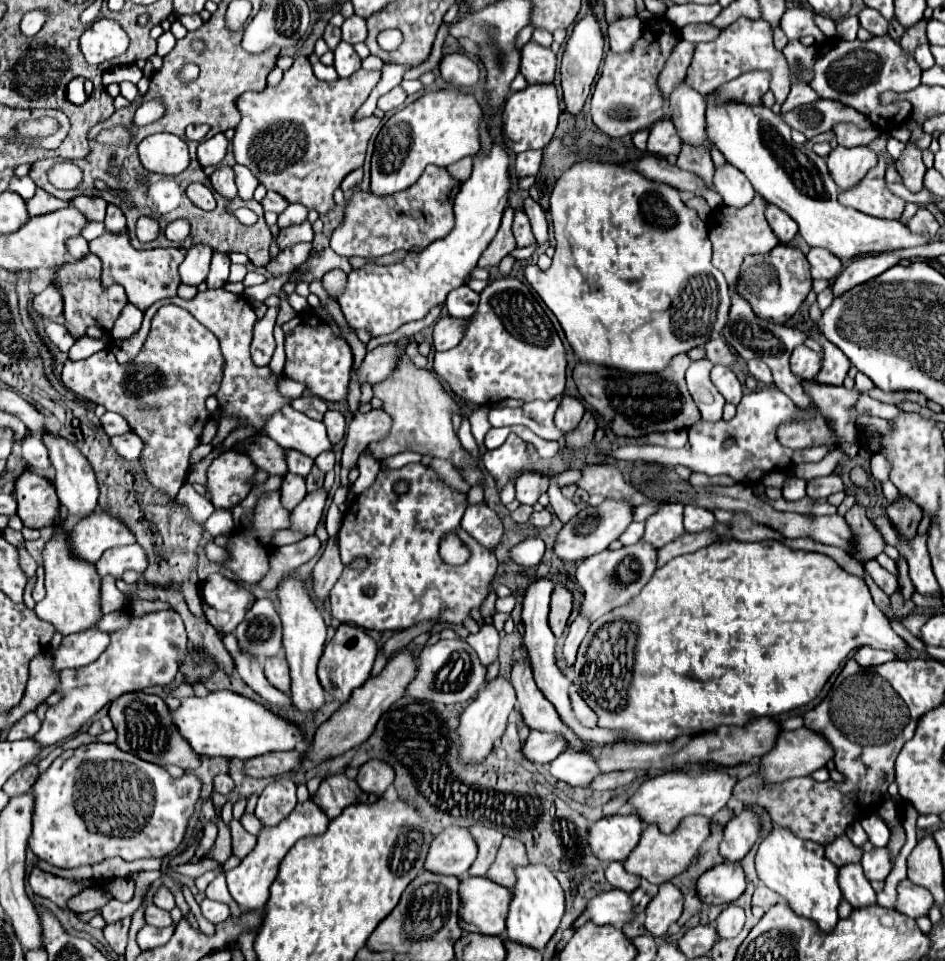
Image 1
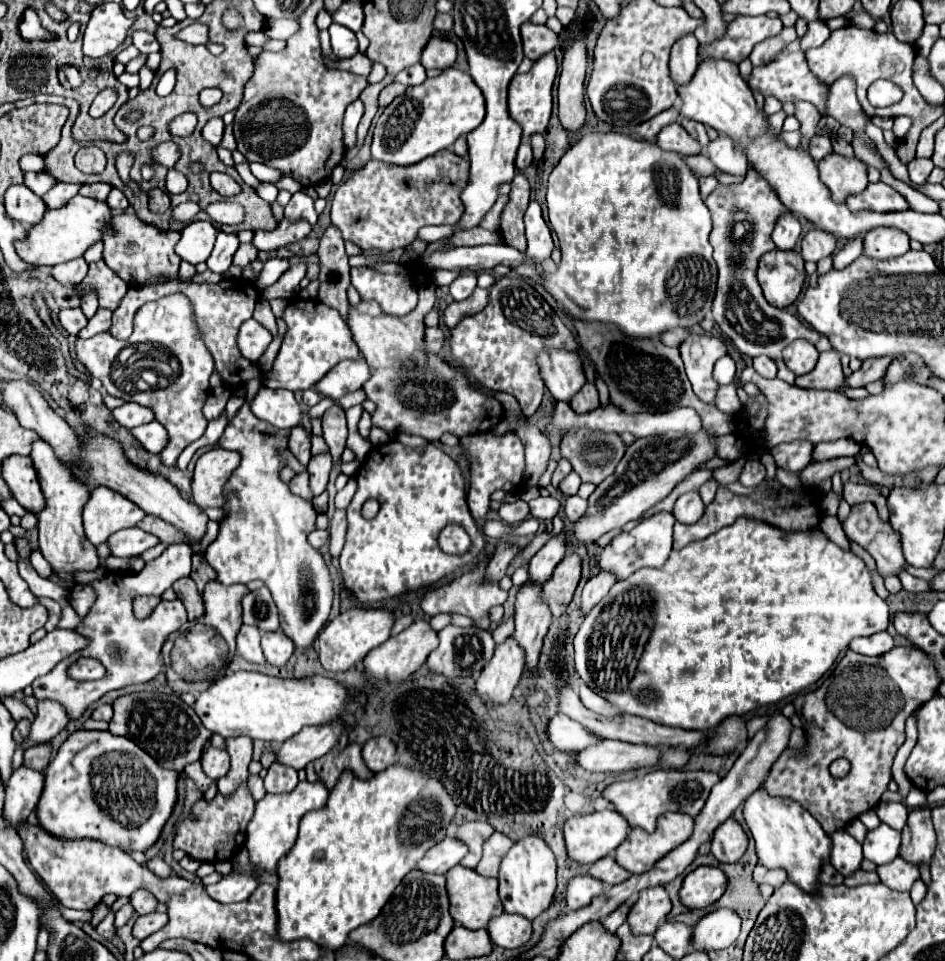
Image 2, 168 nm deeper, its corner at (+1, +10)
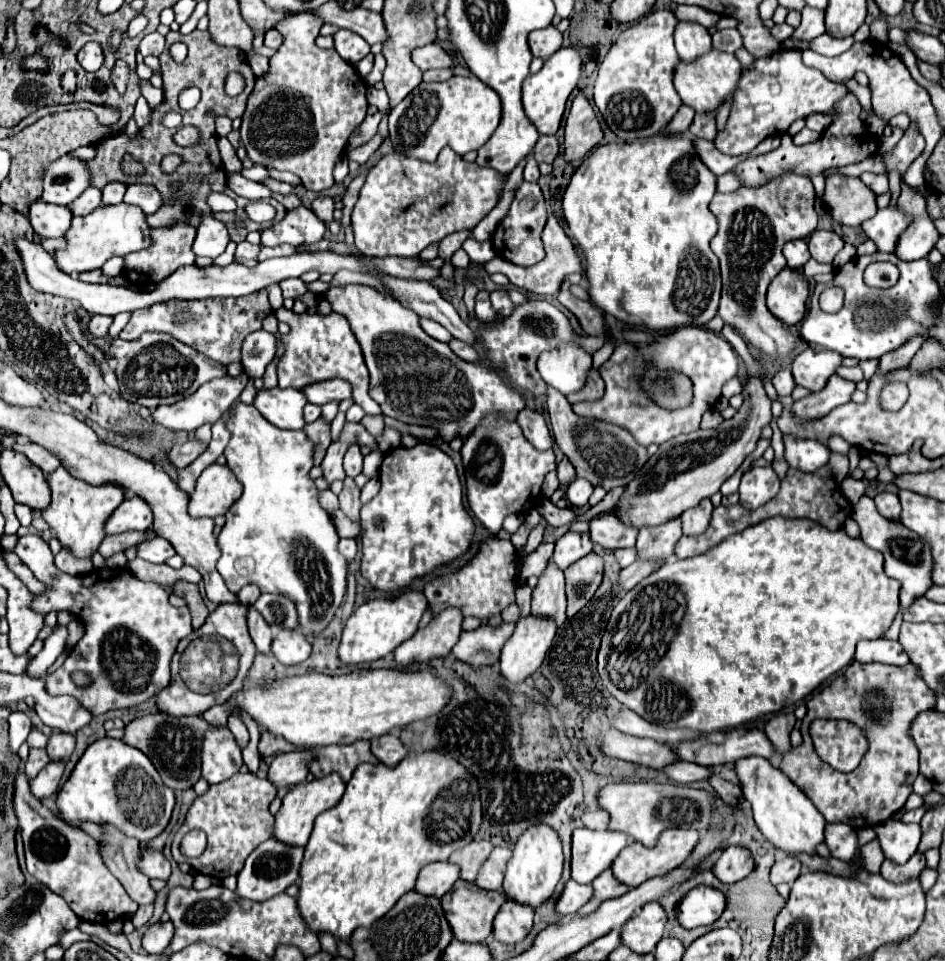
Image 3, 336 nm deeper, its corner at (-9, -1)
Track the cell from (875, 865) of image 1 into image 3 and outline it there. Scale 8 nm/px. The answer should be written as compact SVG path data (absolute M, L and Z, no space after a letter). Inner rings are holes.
M888 819L874 827L882 851L888 859L896 863L906 863L918 849L920 843L920 823L902 823L898 819Z

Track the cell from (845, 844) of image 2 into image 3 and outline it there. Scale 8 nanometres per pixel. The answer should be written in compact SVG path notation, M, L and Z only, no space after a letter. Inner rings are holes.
M826 823L824 843L828 845L832 857L844 859L844 861L852 861L852 857L858 851L856 831L846 823Z

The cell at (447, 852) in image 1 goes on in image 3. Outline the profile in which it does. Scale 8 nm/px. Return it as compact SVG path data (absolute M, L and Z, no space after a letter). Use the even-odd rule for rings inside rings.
M432 863L426 865L416 881L414 891L418 891L420 895L428 895L428 897L436 897L440 899L444 893L448 893L452 889L452 885L458 881L458 867L452 863Z

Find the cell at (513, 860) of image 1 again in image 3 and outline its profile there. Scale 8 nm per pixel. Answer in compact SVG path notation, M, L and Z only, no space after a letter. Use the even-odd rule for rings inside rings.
M494 847L492 853L488 855L488 859L482 863L482 867L478 871L476 885L480 889L498 891L502 887L502 879L504 879L504 871L506 871L506 863L508 863L510 855L512 855L510 849Z

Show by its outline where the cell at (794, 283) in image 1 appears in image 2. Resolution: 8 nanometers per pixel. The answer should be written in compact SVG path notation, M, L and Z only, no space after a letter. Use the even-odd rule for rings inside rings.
M774 248L760 258L756 278L768 304L776 308L786 308L800 296L804 288L804 260L796 250Z

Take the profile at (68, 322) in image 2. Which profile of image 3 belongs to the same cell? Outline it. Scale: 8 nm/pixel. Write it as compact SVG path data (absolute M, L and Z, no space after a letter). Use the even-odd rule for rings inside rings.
M94 315L90 319L90 327L88 327L88 333L92 337L104 337L108 333L108 327L112 325L112 317L104 317L104 315Z

